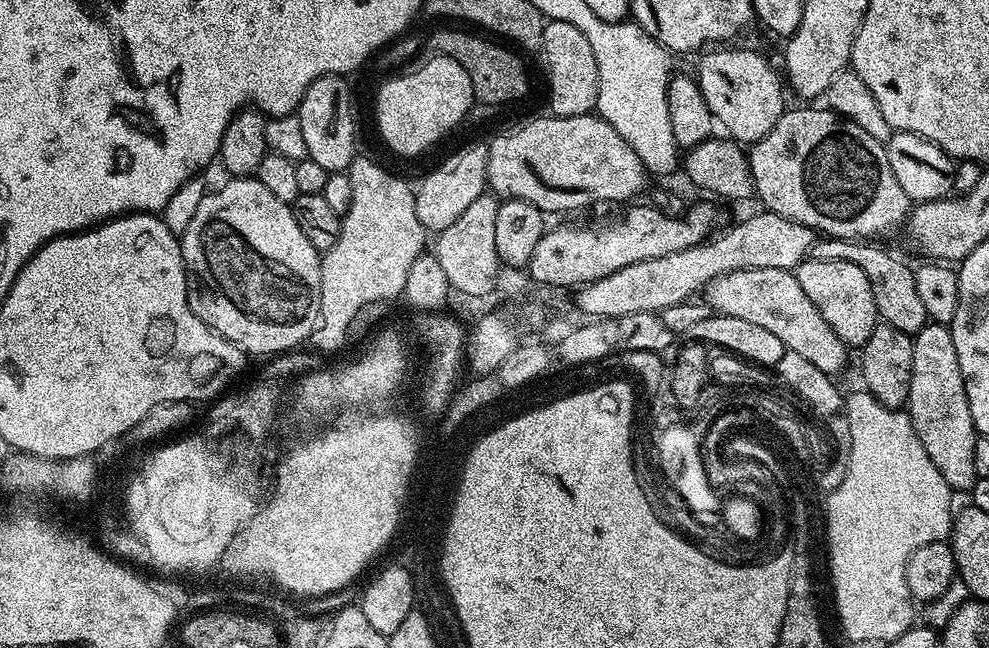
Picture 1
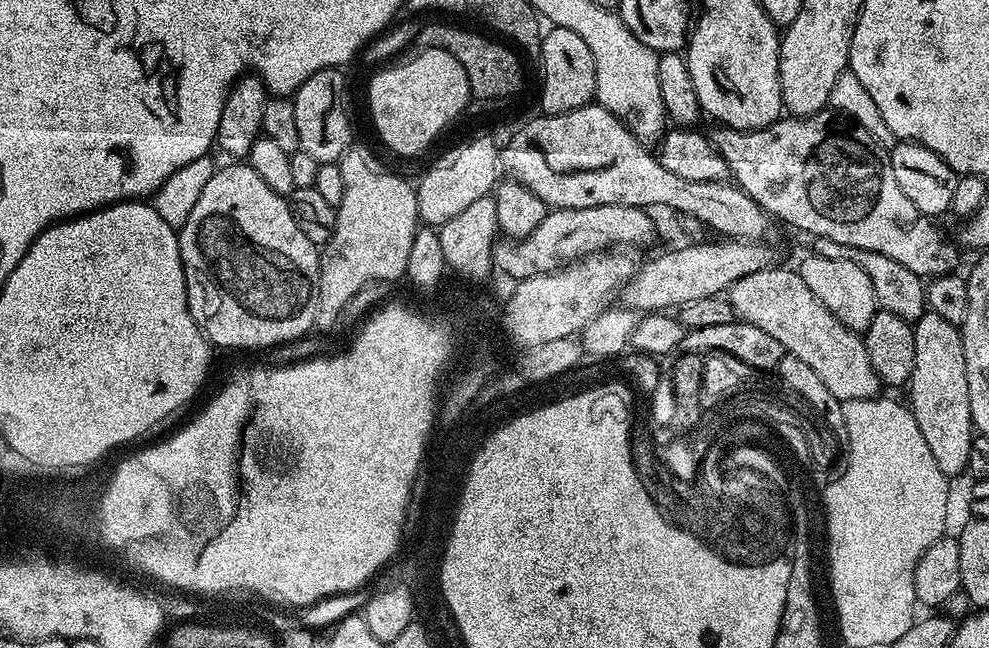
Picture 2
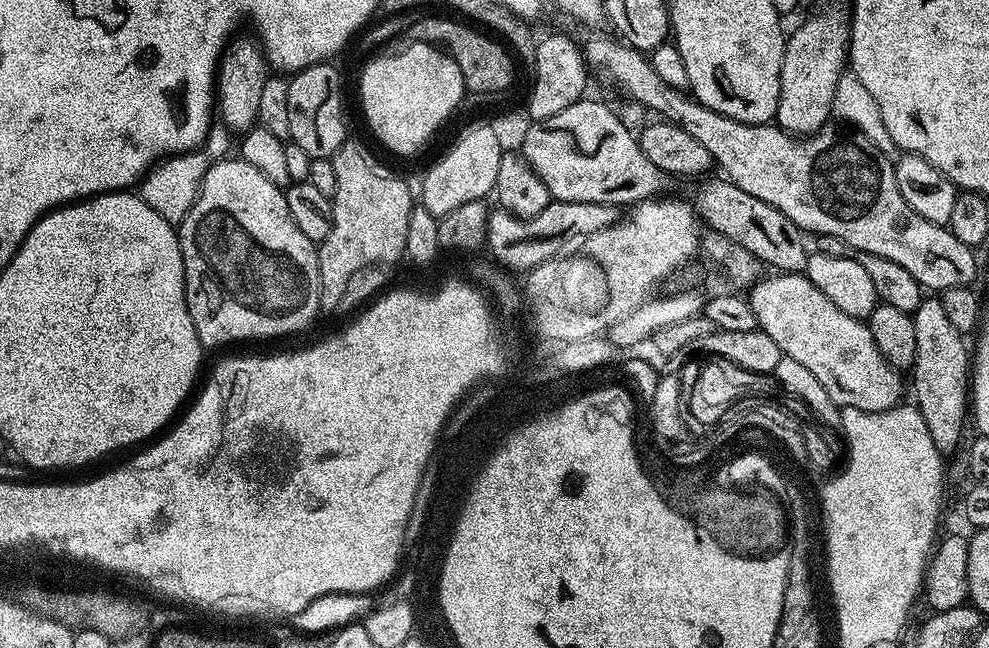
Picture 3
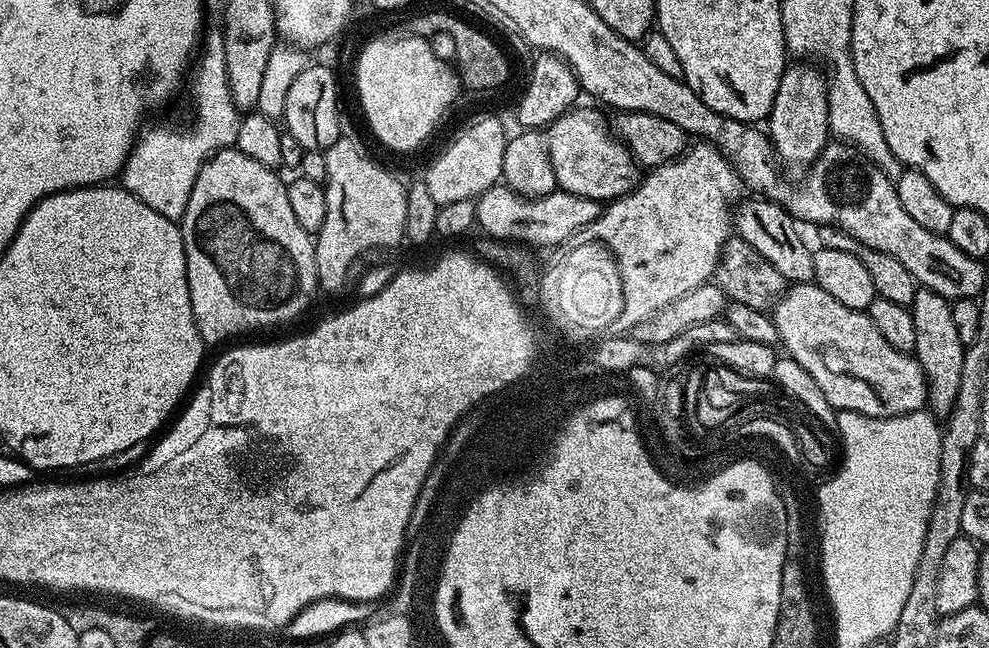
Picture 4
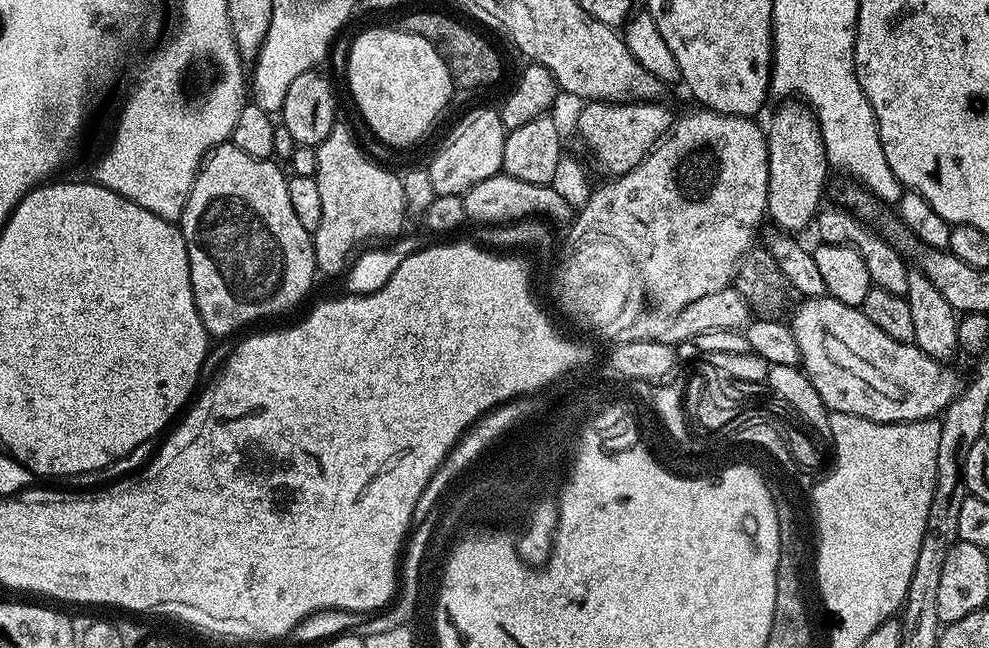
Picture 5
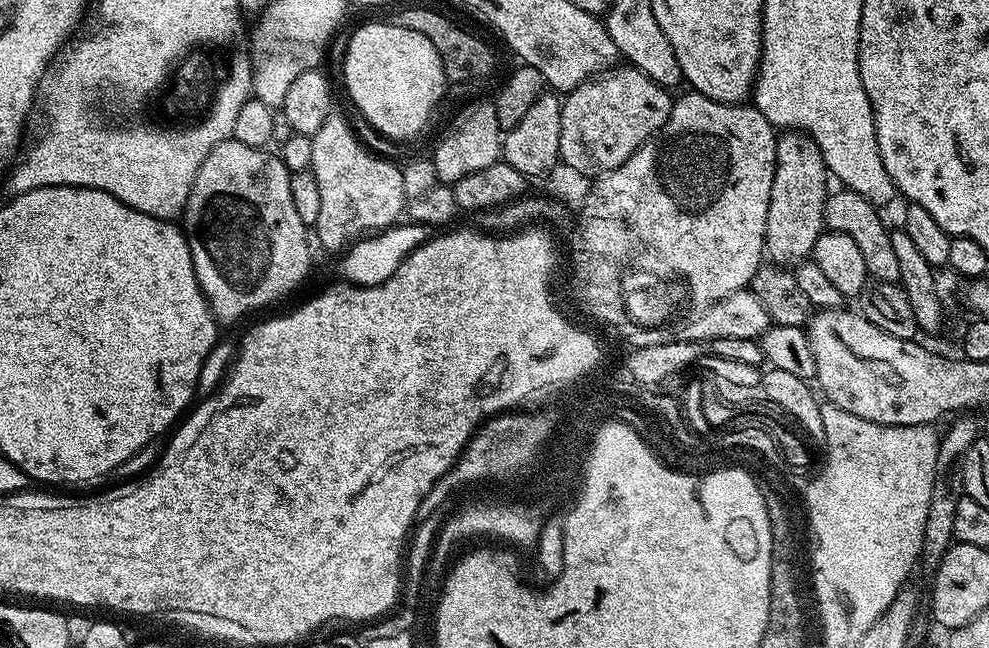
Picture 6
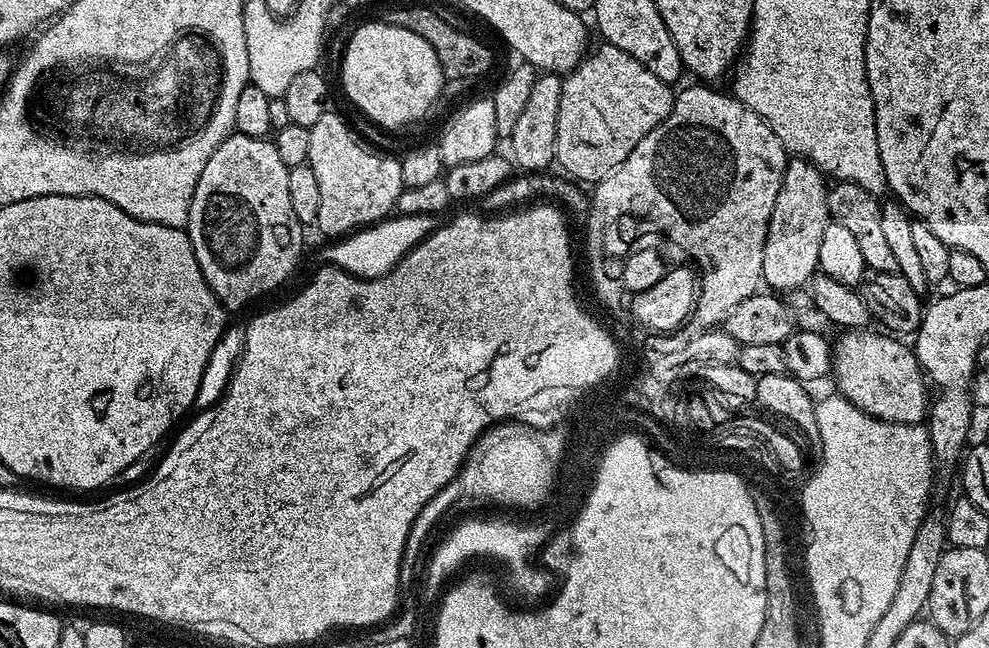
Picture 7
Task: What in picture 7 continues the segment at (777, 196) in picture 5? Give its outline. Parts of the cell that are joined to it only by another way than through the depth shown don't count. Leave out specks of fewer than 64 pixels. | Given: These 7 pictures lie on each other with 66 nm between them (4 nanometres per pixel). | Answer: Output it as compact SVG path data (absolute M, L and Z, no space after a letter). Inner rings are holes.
M789 159L778 198L774 198L774 214L770 214L766 246L762 250L763 283L769 284L767 287L773 293L791 294L803 289L817 275L818 250L822 247L822 234L830 223L828 189L824 173L810 161Z

